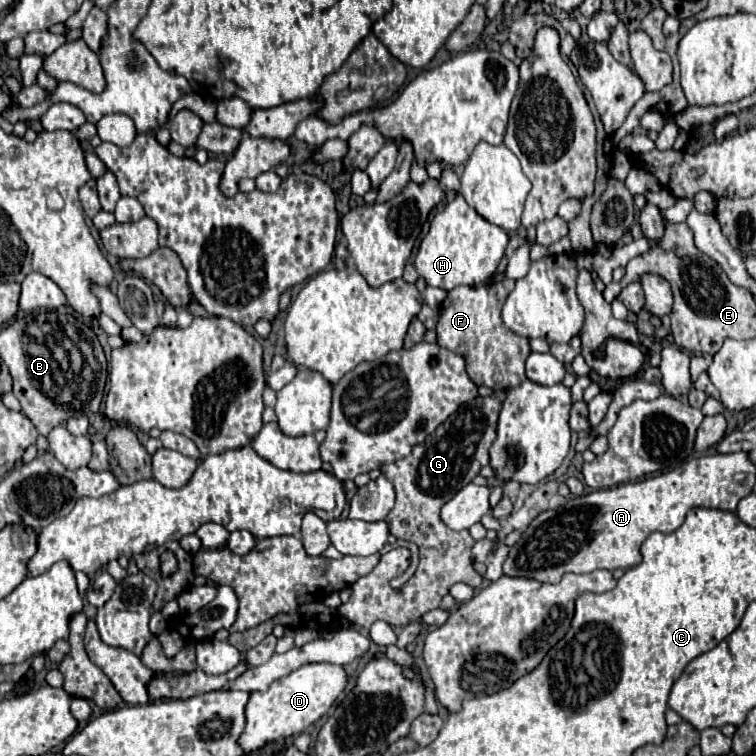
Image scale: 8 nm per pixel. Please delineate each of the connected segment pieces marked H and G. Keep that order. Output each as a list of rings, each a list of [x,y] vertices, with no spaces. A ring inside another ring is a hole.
[[[456,194],[456,198],[432,218],[430,230],[422,238],[416,252],[414,266],[428,286],[438,286],[444,290],[452,290],[460,284],[480,286],[494,274],[506,246],[508,234],[502,228],[484,220],[474,208],[470,208],[462,194]]]
[[[476,398],[464,406],[460,406],[452,416],[448,416],[446,422],[442,422],[422,444],[418,444],[406,458],[396,460],[392,464],[380,464],[380,472],[384,472],[384,476],[394,484],[396,490],[396,506],[390,510],[390,516],[386,518],[390,524],[390,534],[402,540],[410,540],[416,542],[420,548],[420,564],[418,570],[414,572],[414,576],[400,588],[400,590],[392,590],[390,586],[378,586],[378,576],[376,574],[368,574],[360,580],[354,582],[354,586],[350,588],[350,602],[342,604],[338,610],[342,616],[346,616],[348,620],[352,620],[354,624],[362,626],[362,628],[370,628],[376,620],[384,620],[390,626],[406,626],[414,620],[420,620],[426,612],[436,610],[440,606],[440,600],[448,594],[448,590],[458,582],[464,582],[468,586],[472,586],[474,590],[482,586],[484,578],[474,570],[472,566],[472,558],[470,558],[470,550],[474,546],[474,538],[468,534],[468,530],[460,530],[454,532],[450,530],[442,520],[440,520],[440,508],[442,504],[446,504],[460,488],[464,488],[466,484],[470,484],[482,466],[486,466],[490,462],[488,456],[488,448],[492,446],[494,438],[496,438],[496,424],[498,424],[498,414],[500,414],[502,404],[494,398]],[[426,488],[436,488],[436,494],[428,492]]]

